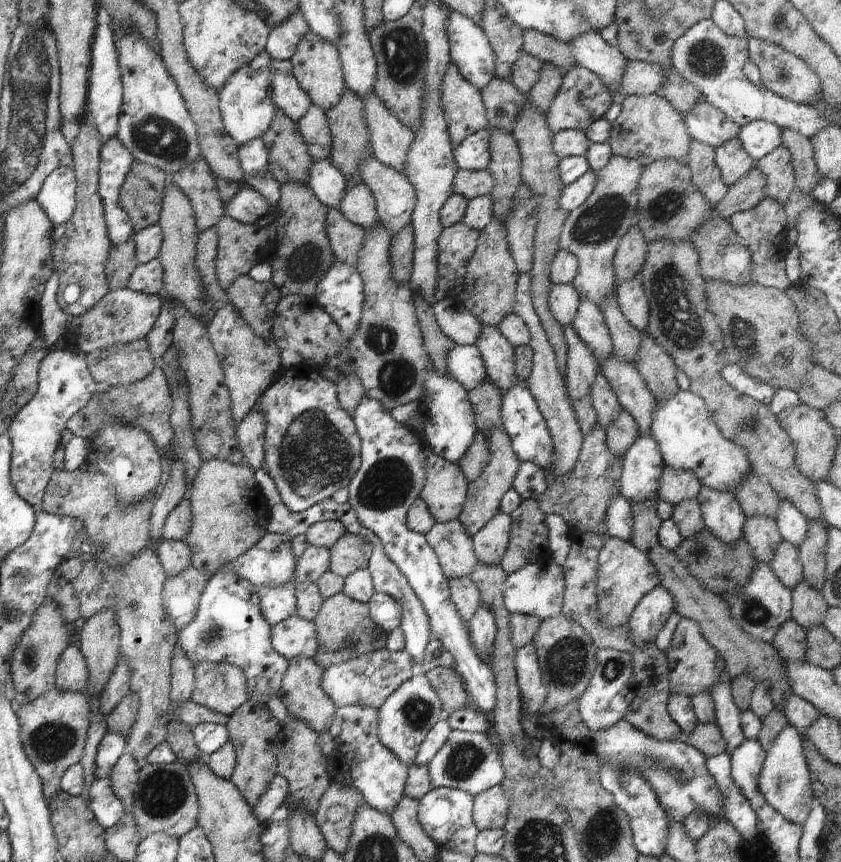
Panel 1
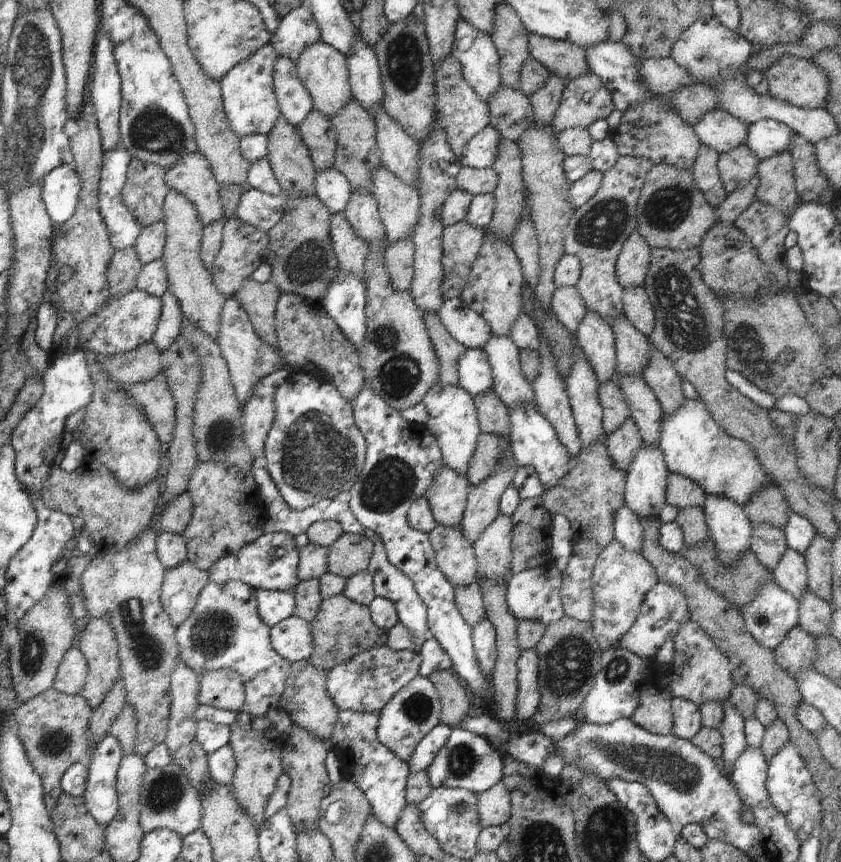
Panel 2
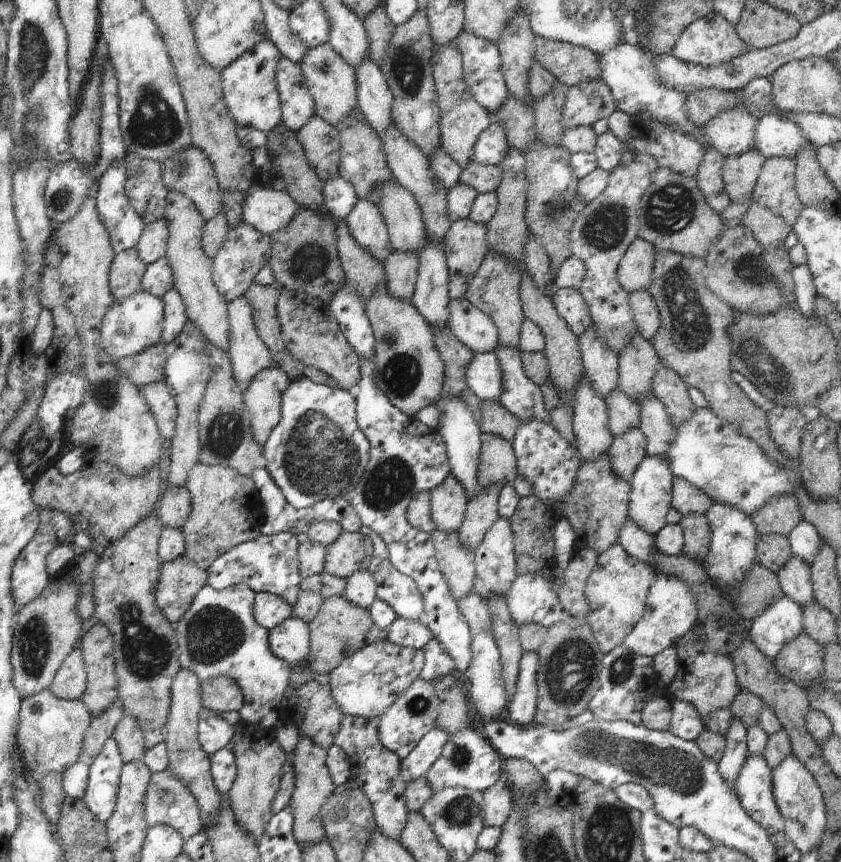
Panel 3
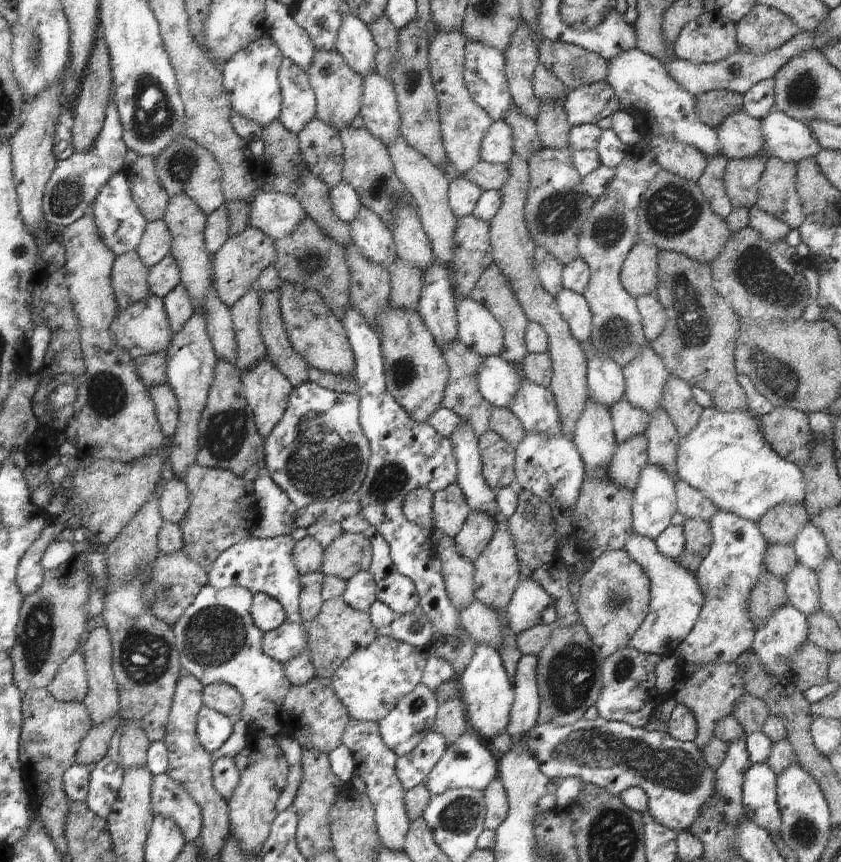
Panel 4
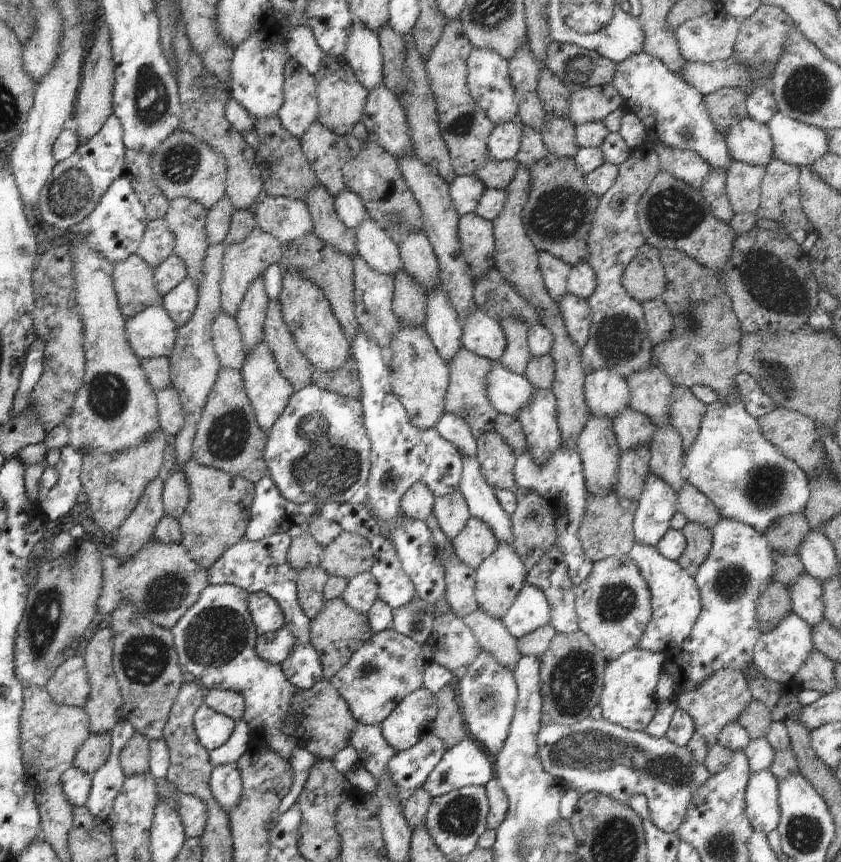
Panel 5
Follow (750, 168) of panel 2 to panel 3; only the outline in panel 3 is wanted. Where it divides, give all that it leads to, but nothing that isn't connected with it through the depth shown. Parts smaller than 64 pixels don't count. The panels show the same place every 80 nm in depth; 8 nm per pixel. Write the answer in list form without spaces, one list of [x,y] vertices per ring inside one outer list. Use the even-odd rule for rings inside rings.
[[[756,148],[738,156],[725,157],[721,175],[732,203],[743,205],[752,201],[753,190],[765,160],[765,156]]]

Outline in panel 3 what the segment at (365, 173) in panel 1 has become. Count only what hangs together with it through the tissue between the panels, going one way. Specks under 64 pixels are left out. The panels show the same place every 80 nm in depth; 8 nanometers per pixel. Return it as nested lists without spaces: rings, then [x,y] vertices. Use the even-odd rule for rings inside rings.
[[[398,182],[384,183],[381,187],[381,202],[379,209],[386,223],[394,251],[410,251],[416,253],[421,250],[427,238],[422,213],[414,195]]]

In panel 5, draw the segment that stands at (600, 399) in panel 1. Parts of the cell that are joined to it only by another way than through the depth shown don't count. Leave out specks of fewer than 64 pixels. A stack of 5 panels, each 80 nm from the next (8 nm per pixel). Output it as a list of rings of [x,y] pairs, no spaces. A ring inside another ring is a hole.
[[[631,407],[613,420],[613,431],[622,453],[640,445],[649,446],[656,429],[655,424],[646,415]]]

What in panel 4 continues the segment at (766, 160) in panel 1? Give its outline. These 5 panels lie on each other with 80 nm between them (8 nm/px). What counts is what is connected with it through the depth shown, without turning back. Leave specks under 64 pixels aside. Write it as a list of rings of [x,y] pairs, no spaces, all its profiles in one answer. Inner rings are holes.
[[[767,157],[757,184],[759,197],[756,206],[792,229],[798,229],[806,218],[797,193],[796,173],[796,163]]]

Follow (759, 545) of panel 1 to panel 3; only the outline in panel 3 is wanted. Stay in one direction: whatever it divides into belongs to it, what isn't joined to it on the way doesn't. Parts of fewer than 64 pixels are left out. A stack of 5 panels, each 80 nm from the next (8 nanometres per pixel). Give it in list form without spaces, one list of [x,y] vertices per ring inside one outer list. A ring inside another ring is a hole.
[[[758,535],[757,537],[758,562],[777,574],[792,556],[789,540],[782,535]]]

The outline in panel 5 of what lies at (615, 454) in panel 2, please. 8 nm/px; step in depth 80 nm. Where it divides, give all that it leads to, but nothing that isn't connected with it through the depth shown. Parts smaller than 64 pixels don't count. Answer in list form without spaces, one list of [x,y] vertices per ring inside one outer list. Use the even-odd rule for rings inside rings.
[[[640,445],[626,452],[620,452],[618,484],[614,490],[619,498],[637,502],[651,472],[650,459],[648,445]]]

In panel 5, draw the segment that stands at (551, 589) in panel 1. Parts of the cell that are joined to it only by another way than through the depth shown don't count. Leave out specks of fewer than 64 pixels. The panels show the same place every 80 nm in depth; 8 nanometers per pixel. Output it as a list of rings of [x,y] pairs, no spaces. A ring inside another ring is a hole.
[[[525,584],[501,621],[508,632],[519,639],[548,625],[550,613],[551,608],[545,594],[538,587]]]

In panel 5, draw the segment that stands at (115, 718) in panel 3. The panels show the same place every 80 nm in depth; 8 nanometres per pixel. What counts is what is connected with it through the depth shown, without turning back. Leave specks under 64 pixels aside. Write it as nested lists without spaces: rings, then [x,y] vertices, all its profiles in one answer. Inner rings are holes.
[[[90,734],[78,749],[73,766],[89,775],[94,774],[107,760],[111,753],[111,736]]]

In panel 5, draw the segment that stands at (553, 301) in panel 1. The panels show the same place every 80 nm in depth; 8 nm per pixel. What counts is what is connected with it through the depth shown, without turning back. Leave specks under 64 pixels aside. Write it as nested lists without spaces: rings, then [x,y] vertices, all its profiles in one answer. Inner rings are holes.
[[[568,293],[559,303],[559,309],[564,319],[566,330],[578,350],[588,342],[592,328],[592,309],[581,298]]]

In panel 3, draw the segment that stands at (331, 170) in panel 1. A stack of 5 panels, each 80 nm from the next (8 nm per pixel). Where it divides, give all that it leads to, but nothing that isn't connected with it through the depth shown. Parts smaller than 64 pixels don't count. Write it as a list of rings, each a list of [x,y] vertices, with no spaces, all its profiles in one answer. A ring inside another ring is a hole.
[[[340,176],[323,182],[322,194],[326,212],[338,220],[346,220],[358,202],[354,187]]]

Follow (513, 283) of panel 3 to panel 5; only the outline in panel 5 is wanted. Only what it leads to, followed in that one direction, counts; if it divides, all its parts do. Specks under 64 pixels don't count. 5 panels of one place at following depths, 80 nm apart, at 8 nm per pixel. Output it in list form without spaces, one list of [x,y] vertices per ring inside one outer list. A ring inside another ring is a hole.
[[[506,319],[499,323],[507,340],[506,350],[500,361],[514,374],[524,375],[528,363],[533,357],[527,341],[528,326],[517,319]]]

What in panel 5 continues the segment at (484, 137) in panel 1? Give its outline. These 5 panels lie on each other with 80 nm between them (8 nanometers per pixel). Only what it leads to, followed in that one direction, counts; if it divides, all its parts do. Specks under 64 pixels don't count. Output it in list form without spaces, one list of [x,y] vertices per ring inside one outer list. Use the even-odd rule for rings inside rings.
[[[516,119],[503,125],[496,125],[490,133],[487,147],[489,156],[494,160],[514,159],[521,147],[520,122]]]

